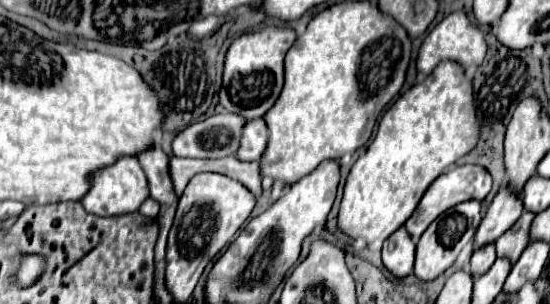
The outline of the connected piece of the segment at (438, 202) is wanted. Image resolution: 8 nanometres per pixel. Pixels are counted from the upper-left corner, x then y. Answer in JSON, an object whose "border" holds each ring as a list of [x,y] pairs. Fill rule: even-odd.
{"border":[[[457,165],[457,167],[451,167],[439,179],[435,179],[435,183],[431,183],[431,187],[427,189],[427,195],[423,195],[419,207],[415,209],[415,215],[411,215],[411,219],[405,223],[405,227],[411,233],[411,237],[415,239],[415,243],[417,243],[421,233],[429,227],[429,223],[435,217],[439,217],[447,209],[455,207],[457,203],[463,203],[463,201],[469,201],[469,199],[481,201],[481,199],[487,197],[489,191],[491,191],[491,175],[489,175],[487,169],[483,169],[479,165]]]}

